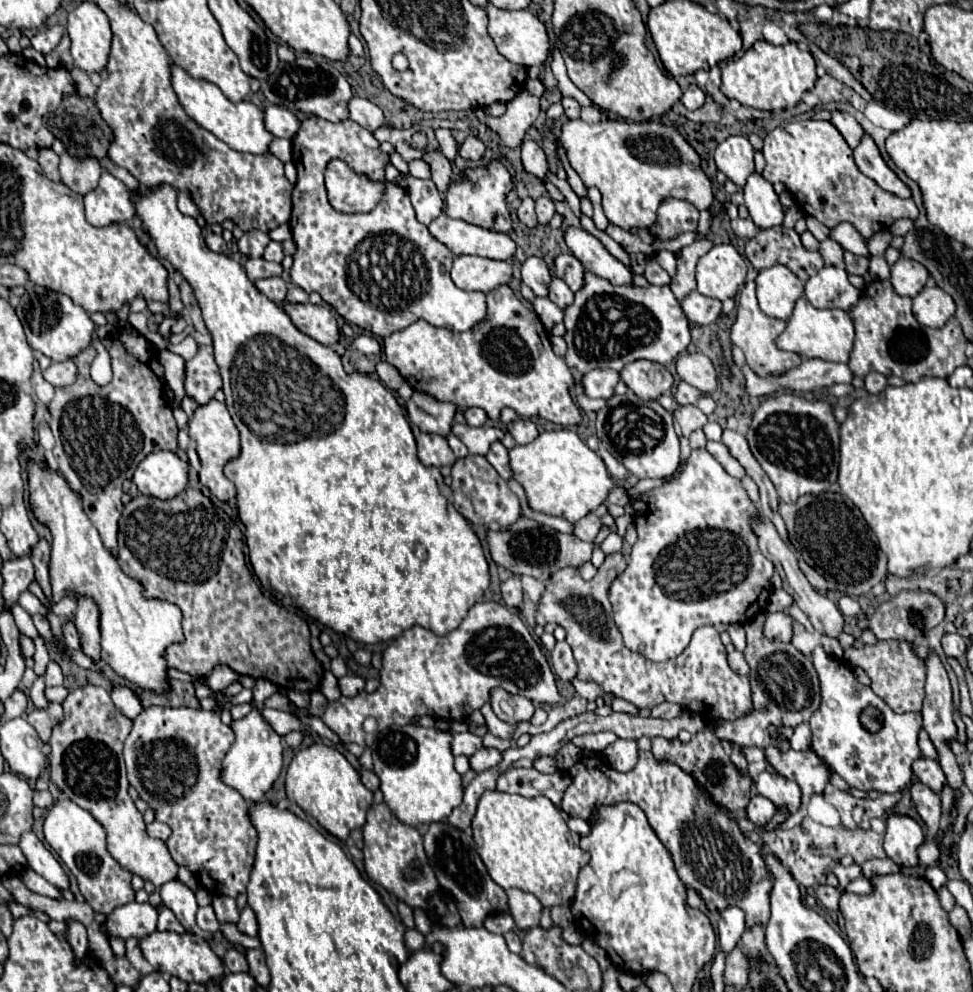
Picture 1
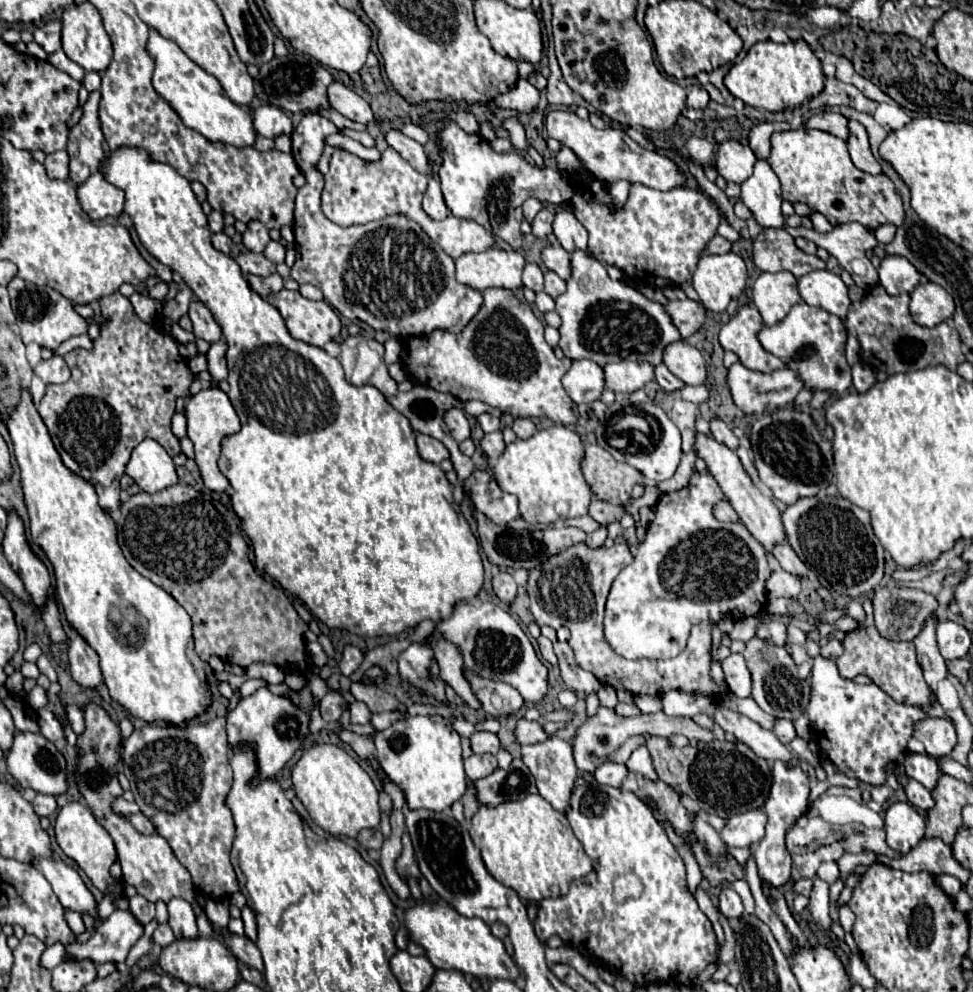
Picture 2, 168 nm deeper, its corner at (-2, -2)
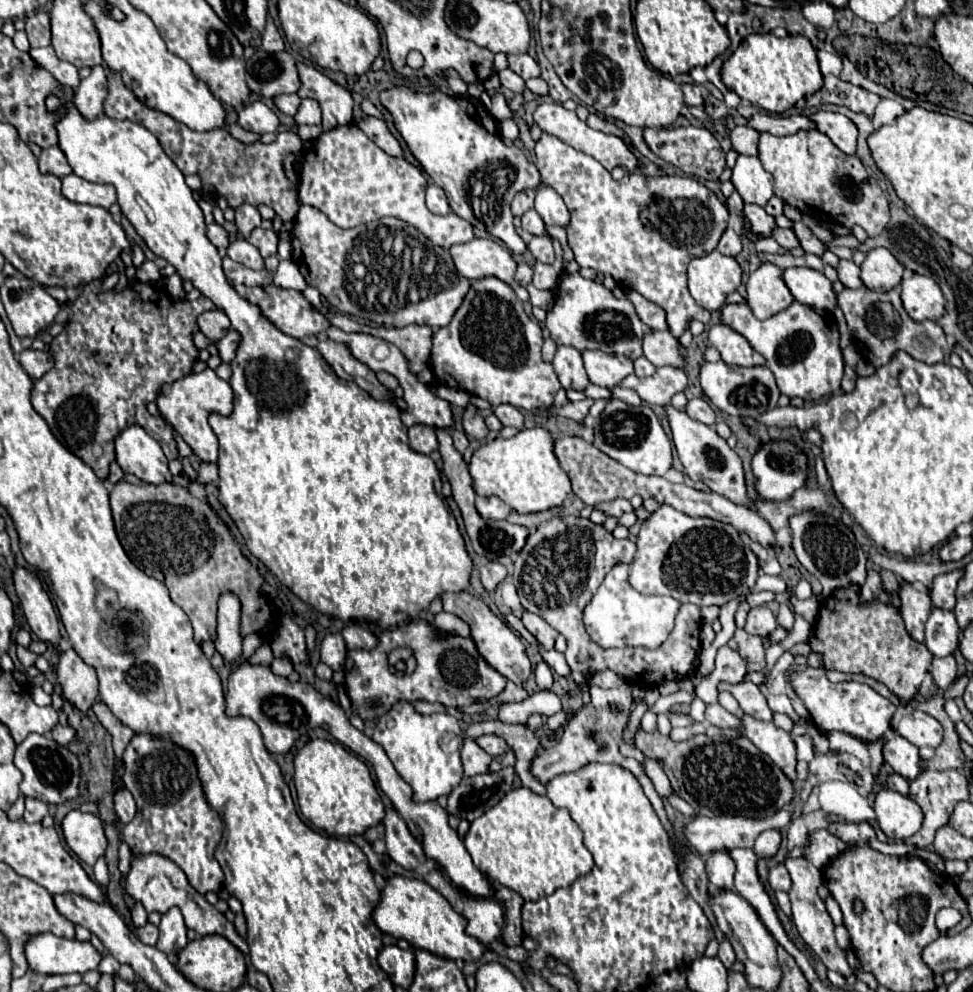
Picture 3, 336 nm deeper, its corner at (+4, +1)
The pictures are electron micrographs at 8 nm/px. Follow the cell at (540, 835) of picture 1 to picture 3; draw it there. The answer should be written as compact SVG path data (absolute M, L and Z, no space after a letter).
M526 788L510 790L496 806L492 806L486 814L476 818L470 826L470 832L464 838L464 844L478 870L486 872L500 884L516 890L524 900L532 902L552 894L558 888L572 886L578 878L586 876L594 866L592 854L586 850L582 842L582 830L570 818L570 814L564 808L556 808L548 796L534 794L532 790Z

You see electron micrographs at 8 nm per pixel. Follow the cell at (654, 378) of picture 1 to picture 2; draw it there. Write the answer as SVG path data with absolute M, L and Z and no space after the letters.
M618 361L604 367L606 389L614 393L634 393L654 381L654 365L648 361Z

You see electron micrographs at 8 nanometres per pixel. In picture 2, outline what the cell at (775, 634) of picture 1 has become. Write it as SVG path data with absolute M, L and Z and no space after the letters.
M770 621L770 623L764 623L756 635L764 641L772 641L774 645L786 645L786 625L784 623L778 623L778 621Z

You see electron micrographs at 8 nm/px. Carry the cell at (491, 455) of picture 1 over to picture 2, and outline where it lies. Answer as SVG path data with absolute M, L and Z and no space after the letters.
M494 431L494 433L484 435L484 439L480 441L480 447L486 451L486 455L490 459L498 459L506 449L506 445L502 441L502 431Z

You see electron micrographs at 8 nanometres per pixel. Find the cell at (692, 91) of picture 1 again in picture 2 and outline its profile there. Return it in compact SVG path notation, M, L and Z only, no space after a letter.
M692 85L692 87L686 89L686 93L688 93L686 105L692 107L692 109L704 109L708 105L708 101L710 101L708 91L702 85Z

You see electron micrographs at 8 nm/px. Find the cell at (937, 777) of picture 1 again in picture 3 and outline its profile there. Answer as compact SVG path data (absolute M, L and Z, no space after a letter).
M898 734L884 742L882 754L884 760L892 766L892 770L908 780L916 778L922 770L922 758L918 754L918 748Z

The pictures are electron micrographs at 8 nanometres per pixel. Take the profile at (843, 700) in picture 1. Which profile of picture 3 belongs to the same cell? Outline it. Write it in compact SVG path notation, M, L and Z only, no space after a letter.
M804 668L802 672L792 672L790 674L790 684L796 692L796 696L804 702L804 706L810 710L810 716L814 724L822 732L832 732L832 730L842 730L852 734L858 740L878 740L890 726L892 718L896 714L896 706L874 692L870 686L860 684L860 682L840 682L832 684L826 678L824 668Z

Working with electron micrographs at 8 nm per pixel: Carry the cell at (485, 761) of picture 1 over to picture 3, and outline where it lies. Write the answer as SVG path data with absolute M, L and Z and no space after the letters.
M464 738L462 746L462 762L464 762L464 774L466 776L476 776L476 774L486 774L488 764L492 762L492 756L488 756L474 738Z

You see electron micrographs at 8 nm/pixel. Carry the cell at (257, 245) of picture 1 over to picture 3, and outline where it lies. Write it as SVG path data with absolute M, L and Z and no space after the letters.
M242 204L242 206L238 206L234 212L236 212L238 232L240 232L244 238L248 238L248 236L250 236L250 230L254 230L256 226L260 226L260 220L262 220L260 212L258 212L256 206L252 206L252 204Z

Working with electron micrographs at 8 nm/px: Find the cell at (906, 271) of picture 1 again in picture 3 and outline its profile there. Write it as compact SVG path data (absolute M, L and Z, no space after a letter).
M874 248L866 254L860 266L860 280L866 288L876 292L888 292L902 280L904 266L886 248Z

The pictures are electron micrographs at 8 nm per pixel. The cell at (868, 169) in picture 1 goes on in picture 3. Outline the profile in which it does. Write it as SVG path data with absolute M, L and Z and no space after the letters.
M816 112L808 116L818 132L826 134L844 154L856 152L856 136L858 130L850 118L834 112Z

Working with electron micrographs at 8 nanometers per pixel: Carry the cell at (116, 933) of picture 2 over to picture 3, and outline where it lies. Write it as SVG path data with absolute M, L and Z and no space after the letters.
M50 932L32 934L24 944L24 954L32 972L42 976L84 974L96 970L102 956L90 942L58 938Z

